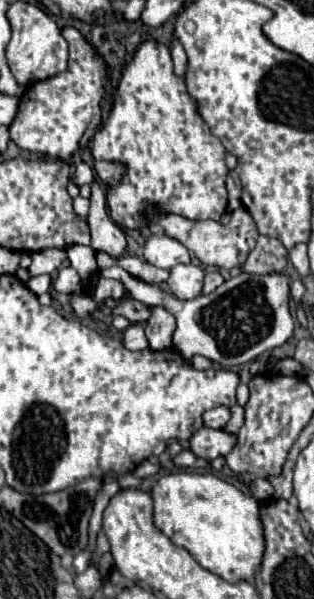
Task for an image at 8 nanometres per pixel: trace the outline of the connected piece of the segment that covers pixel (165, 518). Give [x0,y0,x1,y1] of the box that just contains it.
[154,472,264,582]

